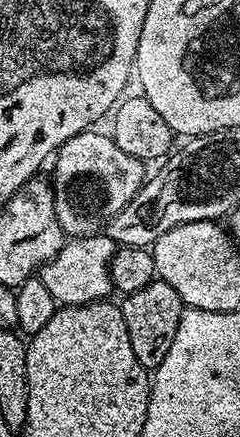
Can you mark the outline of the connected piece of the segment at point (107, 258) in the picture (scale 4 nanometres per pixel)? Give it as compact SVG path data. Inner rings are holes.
M98 234L96 236L79 236L66 239L65 244L55 254L55 258L48 260L39 275L43 286L55 298L58 305L90 304L96 300L103 300L114 291L111 265L115 245L110 236Z

